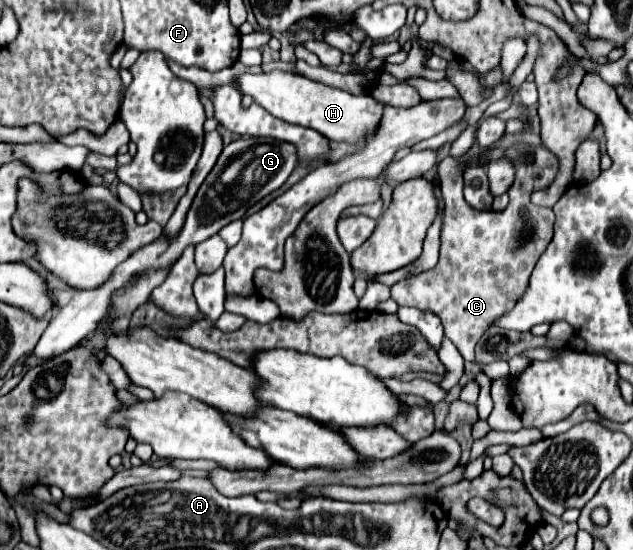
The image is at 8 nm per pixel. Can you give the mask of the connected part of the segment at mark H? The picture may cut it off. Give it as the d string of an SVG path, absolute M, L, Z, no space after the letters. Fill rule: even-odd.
M270 71L260 75L242 73L236 79L236 83L242 95L250 95L254 103L264 107L274 117L288 121L292 125L310 127L334 141L352 141L352 143L362 141L366 139L368 133L376 129L382 117L382 103L378 103L372 95L352 95L348 91L328 87L298 73L288 73L288 71Z

